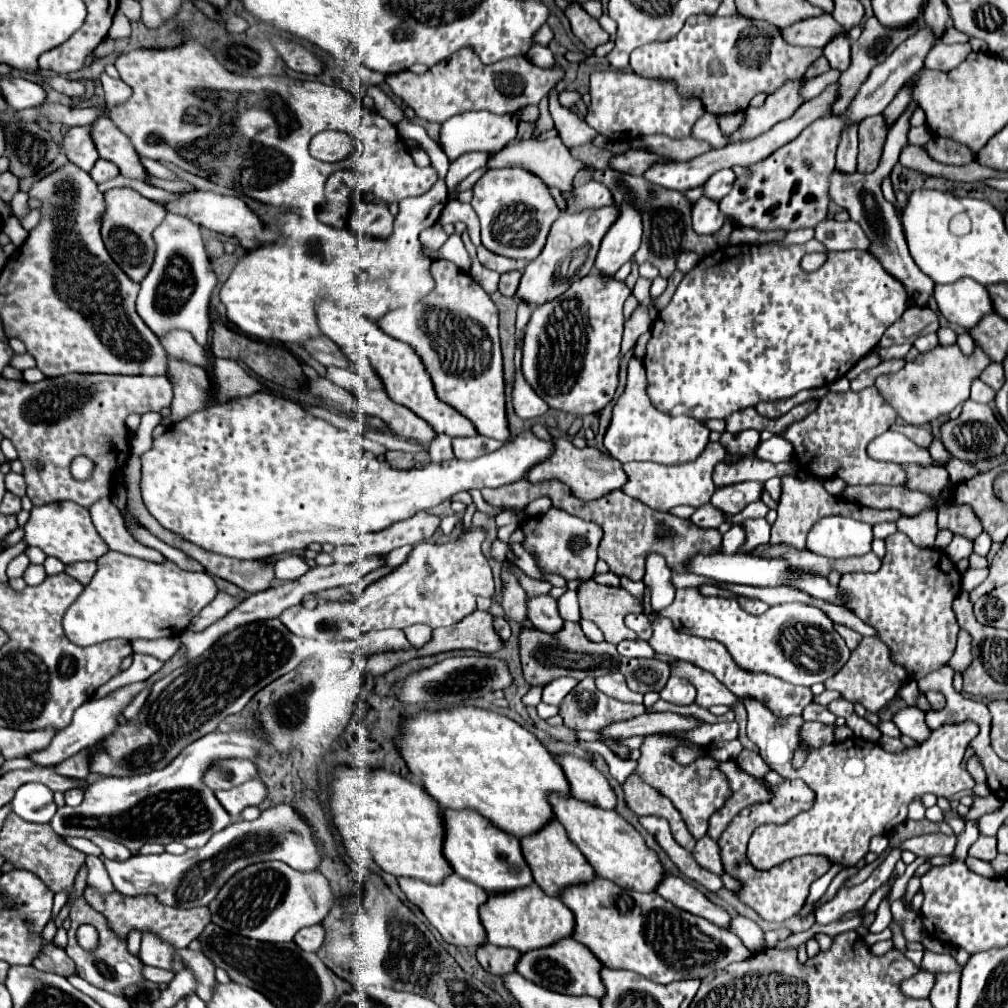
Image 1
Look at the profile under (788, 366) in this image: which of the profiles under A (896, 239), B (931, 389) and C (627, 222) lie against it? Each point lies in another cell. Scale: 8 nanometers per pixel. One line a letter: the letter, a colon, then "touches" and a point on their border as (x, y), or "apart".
A: touches (890, 274)
B: apart
C: apart

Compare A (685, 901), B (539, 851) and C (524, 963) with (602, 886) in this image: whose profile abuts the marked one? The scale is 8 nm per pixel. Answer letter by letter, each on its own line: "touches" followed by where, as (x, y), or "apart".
A: touches (689, 912)
B: touches (576, 883)
C: touches (588, 950)

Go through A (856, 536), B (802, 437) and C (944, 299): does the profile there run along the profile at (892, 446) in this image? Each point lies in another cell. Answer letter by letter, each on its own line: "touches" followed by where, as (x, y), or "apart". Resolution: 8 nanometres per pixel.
A: apart
B: touches (878, 459)
C: apart

